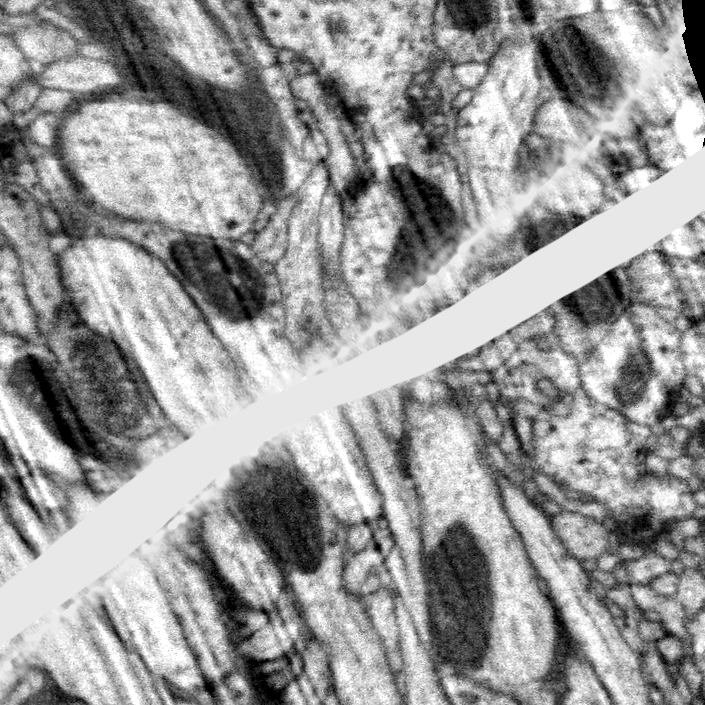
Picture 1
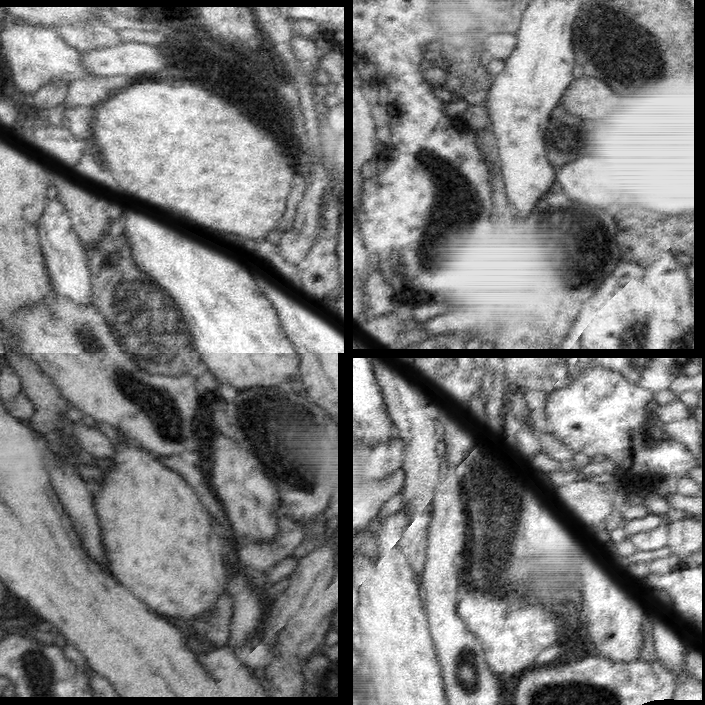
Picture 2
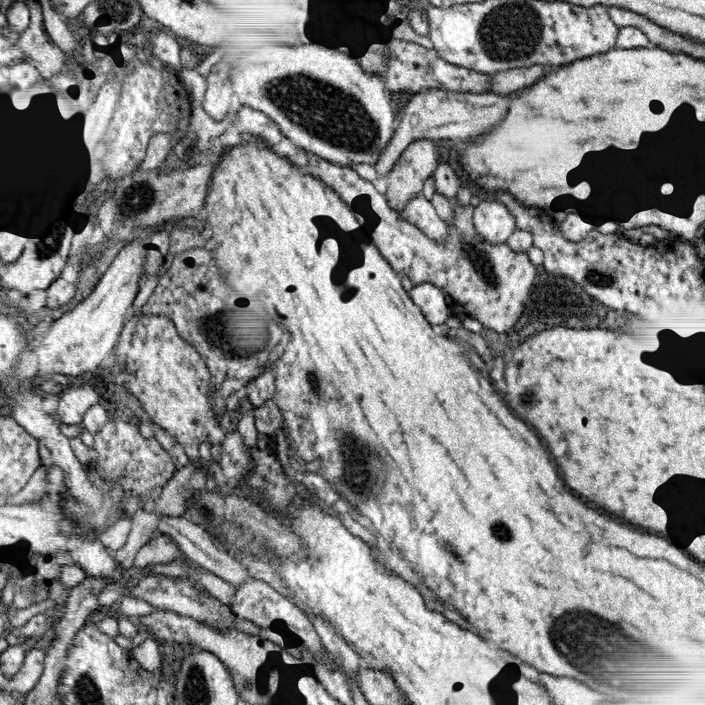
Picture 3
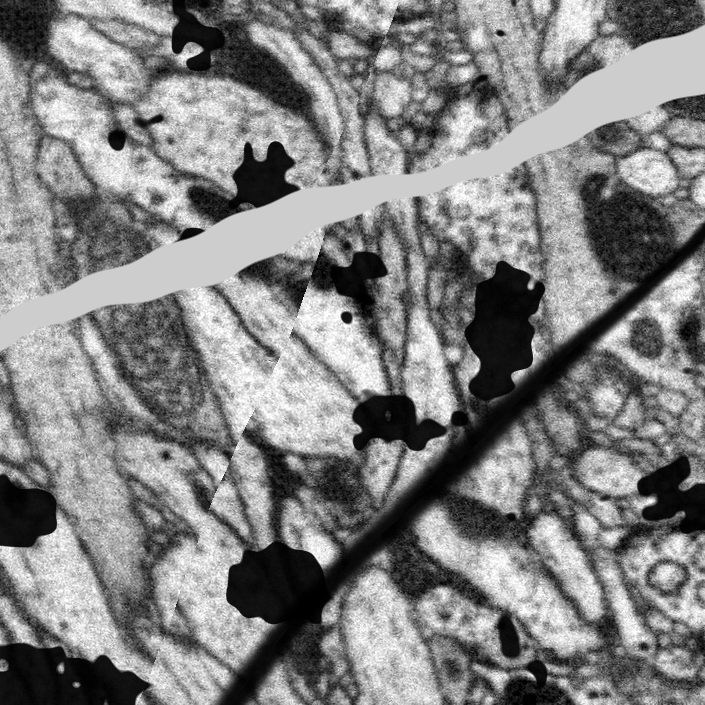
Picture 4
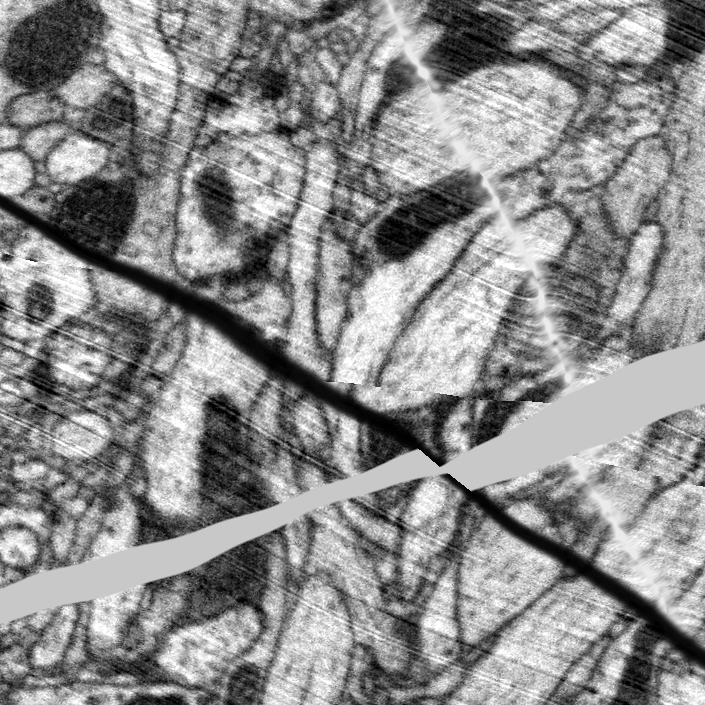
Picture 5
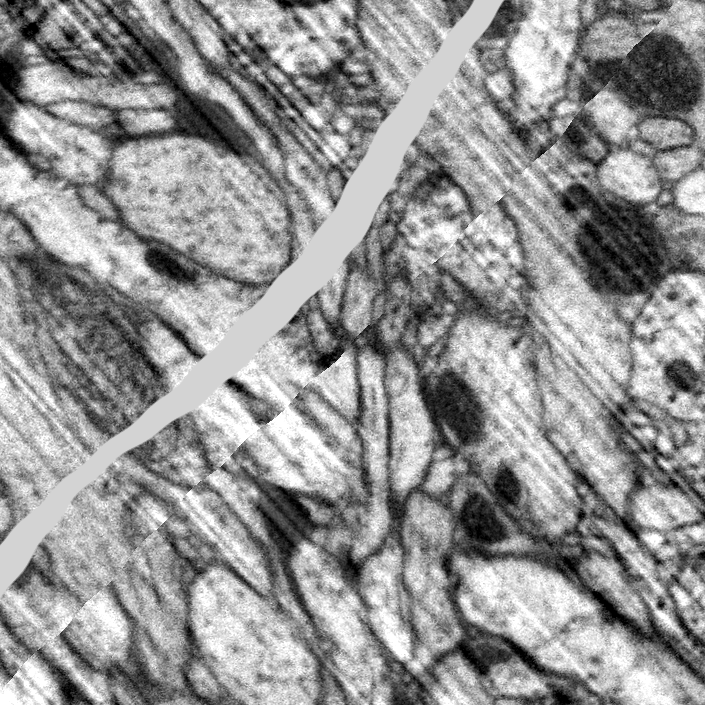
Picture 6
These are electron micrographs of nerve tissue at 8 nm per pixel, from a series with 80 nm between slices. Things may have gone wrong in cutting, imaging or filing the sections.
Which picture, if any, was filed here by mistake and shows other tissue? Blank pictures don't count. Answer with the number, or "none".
3

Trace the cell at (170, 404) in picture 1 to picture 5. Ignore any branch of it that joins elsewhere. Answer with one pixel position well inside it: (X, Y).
(442, 355)

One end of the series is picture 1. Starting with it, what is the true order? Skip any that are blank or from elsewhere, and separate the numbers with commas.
1, 2, 5, 4, 6

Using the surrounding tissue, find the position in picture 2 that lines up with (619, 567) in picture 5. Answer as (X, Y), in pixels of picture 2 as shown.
(42, 540)

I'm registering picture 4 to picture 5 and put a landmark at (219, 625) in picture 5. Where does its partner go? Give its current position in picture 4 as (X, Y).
(472, 605)

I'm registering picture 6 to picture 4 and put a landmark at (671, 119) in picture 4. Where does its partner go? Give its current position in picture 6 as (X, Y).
(640, 117)

